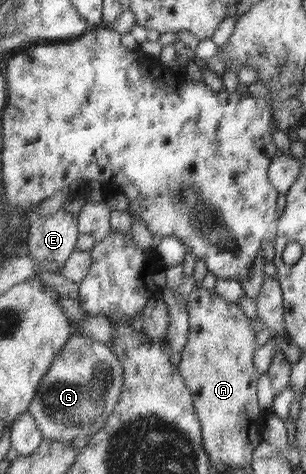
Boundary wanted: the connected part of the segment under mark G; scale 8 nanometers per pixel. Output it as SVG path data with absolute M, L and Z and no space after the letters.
M76 334L56 354L29 407L45 439L72 442L78 436L98 433L111 418L125 392L125 369L108 344Z

